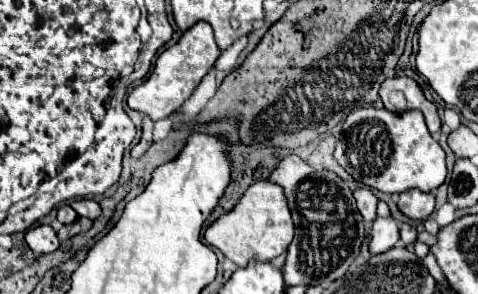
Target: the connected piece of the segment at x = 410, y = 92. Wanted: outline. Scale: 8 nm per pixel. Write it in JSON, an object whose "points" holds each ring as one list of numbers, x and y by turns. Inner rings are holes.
{"points":[[394,77,386,79,380,85,380,99,386,109,390,111,404,111,404,109,418,109,426,117,426,125,430,133,440,131,440,117,438,109,432,101,428,101,418,87,418,83,410,77],[396,101,396,103,394,103]]}

